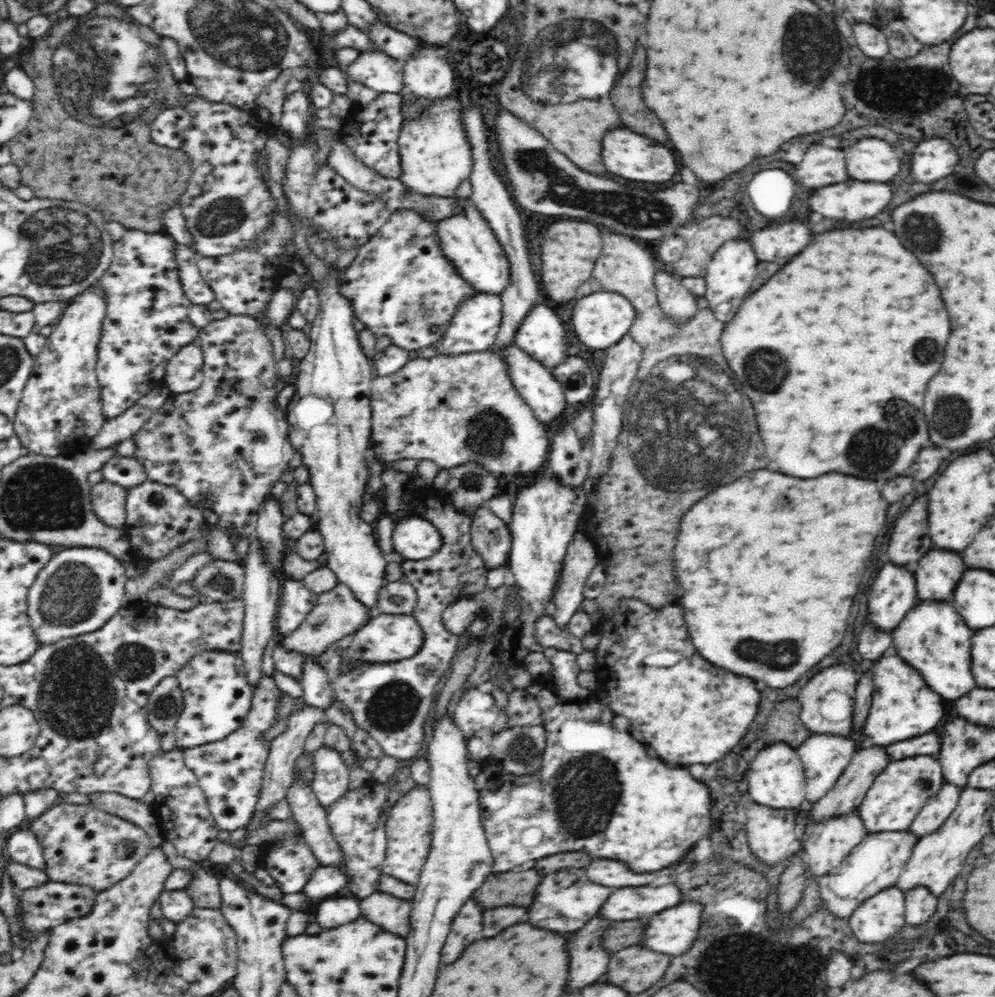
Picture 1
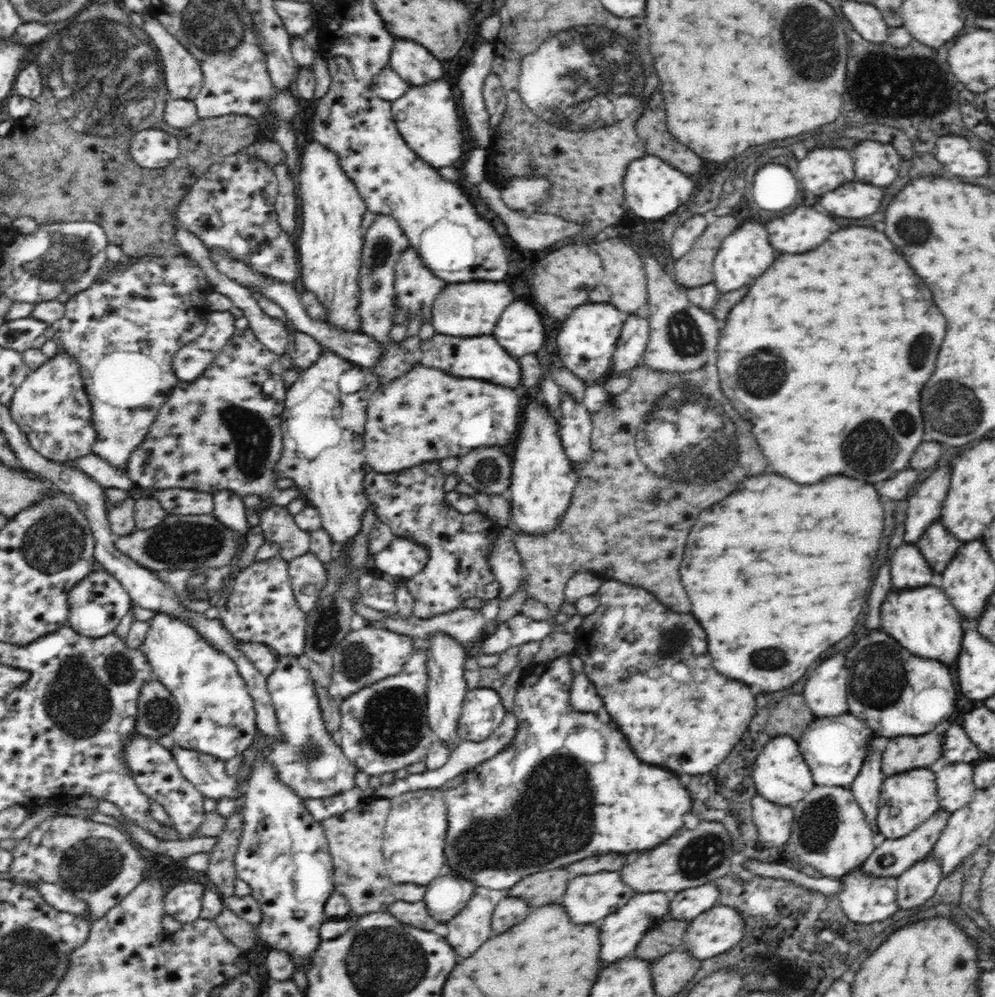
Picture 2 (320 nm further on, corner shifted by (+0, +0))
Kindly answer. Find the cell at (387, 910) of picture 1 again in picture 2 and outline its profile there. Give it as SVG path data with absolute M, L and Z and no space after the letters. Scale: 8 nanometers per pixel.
M395 900L394 904L390 904L388 912L400 922L419 928L420 930L427 930L428 932L438 931L434 928L441 928L438 921L430 915L426 909L426 903L420 902L404 902L402 900Z

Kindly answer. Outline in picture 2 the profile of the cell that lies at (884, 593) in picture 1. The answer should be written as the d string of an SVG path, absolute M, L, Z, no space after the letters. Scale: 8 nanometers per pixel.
M912 544L900 546L892 556L892 586L894 588L918 588L932 584L932 568L928 566L926 558L920 554L920 550Z

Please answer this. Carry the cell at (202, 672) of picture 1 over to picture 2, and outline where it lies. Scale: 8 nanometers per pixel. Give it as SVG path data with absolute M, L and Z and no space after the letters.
M157 612L149 620L149 630L139 645L153 670L154 678L160 681L176 699L179 711L178 724L169 732L175 747L204 752L220 760L230 760L243 753L253 744L256 736L255 706L252 695L240 674L236 663L224 651L215 649L194 627L178 617Z

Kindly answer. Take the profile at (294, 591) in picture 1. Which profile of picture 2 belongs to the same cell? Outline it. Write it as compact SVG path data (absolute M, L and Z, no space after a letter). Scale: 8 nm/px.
M310 552L287 563L297 605L304 612L311 611L326 584L327 570L324 563Z

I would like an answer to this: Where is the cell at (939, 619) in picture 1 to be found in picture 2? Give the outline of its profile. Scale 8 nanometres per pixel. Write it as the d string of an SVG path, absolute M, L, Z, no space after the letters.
M924 586L916 590L896 590L892 588L886 600L882 602L882 630L894 636L904 648L914 656L934 658L942 664L952 664L958 658L960 642L964 636L962 616L950 604L945 592L934 586Z

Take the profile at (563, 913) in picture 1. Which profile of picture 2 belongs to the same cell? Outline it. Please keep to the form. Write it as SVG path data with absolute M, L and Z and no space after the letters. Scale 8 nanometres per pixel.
M598 872L570 880L564 896L564 908L574 924L592 924L632 898L632 890L622 882L618 872Z

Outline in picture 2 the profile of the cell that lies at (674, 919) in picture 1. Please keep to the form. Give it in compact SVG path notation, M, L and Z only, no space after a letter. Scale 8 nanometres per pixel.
M716 904L688 921L684 946L702 961L730 950L742 940L742 936L742 916L734 908Z

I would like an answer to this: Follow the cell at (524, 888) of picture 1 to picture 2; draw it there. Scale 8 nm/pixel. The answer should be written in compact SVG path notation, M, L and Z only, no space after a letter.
M566 868L554 870L554 872L538 872L534 876L520 880L520 884L516 884L512 890L508 890L507 896L518 896L518 898L526 900L526 904L530 904L530 906L562 902L568 880L570 880L570 872Z

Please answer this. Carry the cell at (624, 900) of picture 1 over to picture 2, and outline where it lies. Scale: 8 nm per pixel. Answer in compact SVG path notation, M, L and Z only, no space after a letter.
M706 883L696 888L688 888L682 892L674 893L672 896L672 904L670 904L670 914L666 914L663 918L685 919L690 920L710 910L716 905L716 900L720 896L718 887L714 883Z

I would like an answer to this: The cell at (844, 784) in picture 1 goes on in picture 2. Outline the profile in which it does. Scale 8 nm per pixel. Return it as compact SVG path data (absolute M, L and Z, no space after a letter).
M930 732L926 736L902 736L884 741L882 772L886 776L892 776L916 768L929 768L932 762L942 758L942 744L944 744L944 732Z

